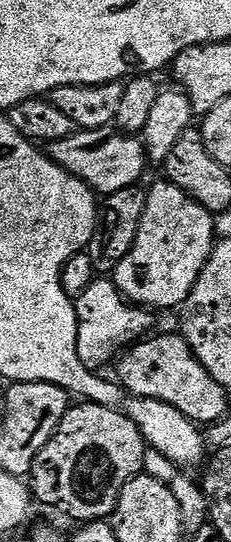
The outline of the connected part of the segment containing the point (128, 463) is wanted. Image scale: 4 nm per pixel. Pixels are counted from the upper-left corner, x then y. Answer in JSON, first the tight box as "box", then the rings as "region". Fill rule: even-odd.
{"box":[31,402,147,522],"region":[[[88,402],[74,403],[63,414],[53,437],[39,450],[31,473],[31,491],[38,505],[46,504],[76,522],[105,522],[117,509],[119,494],[131,478],[142,475],[147,445],[139,426],[124,411]]]}

